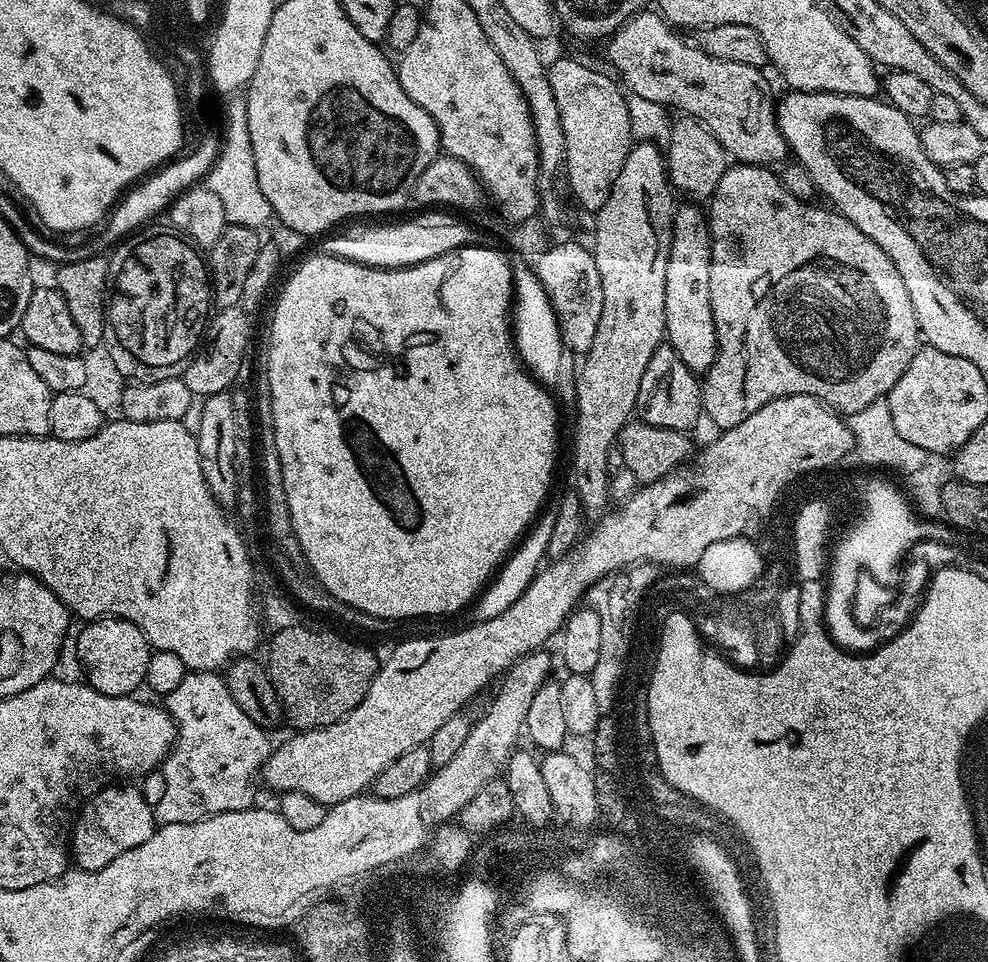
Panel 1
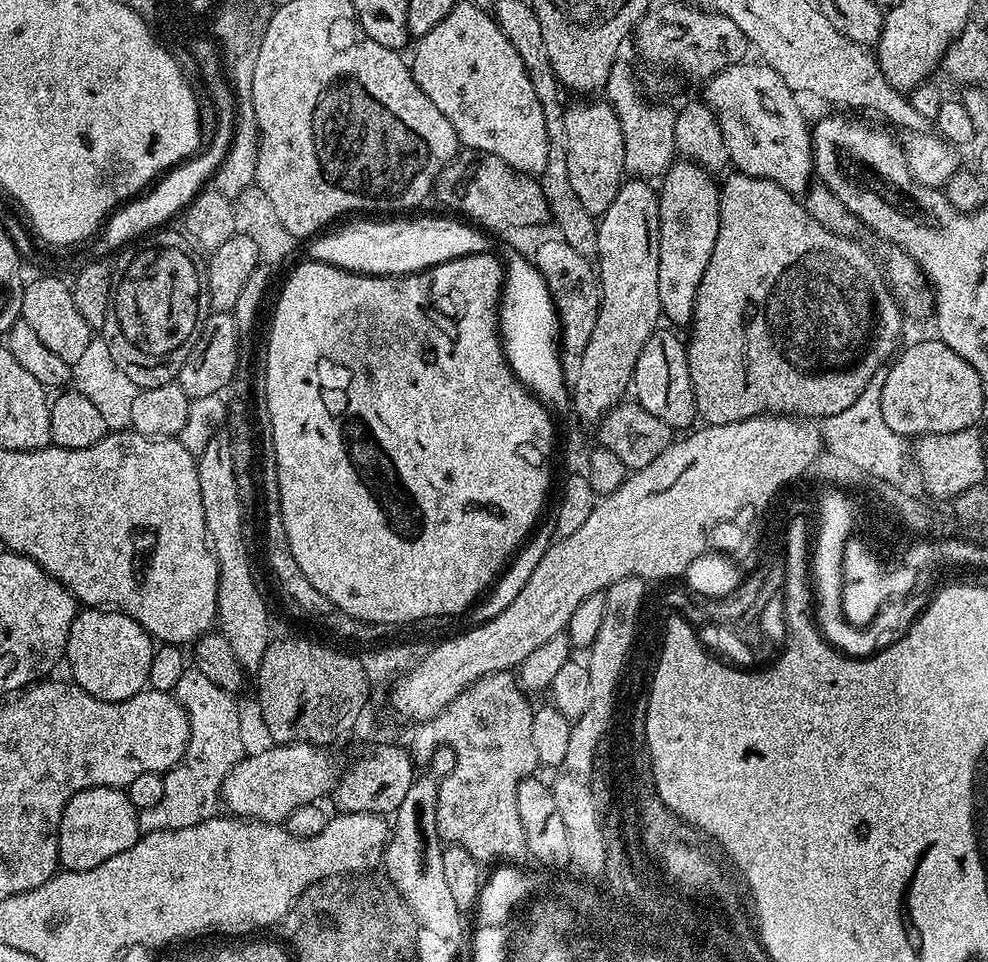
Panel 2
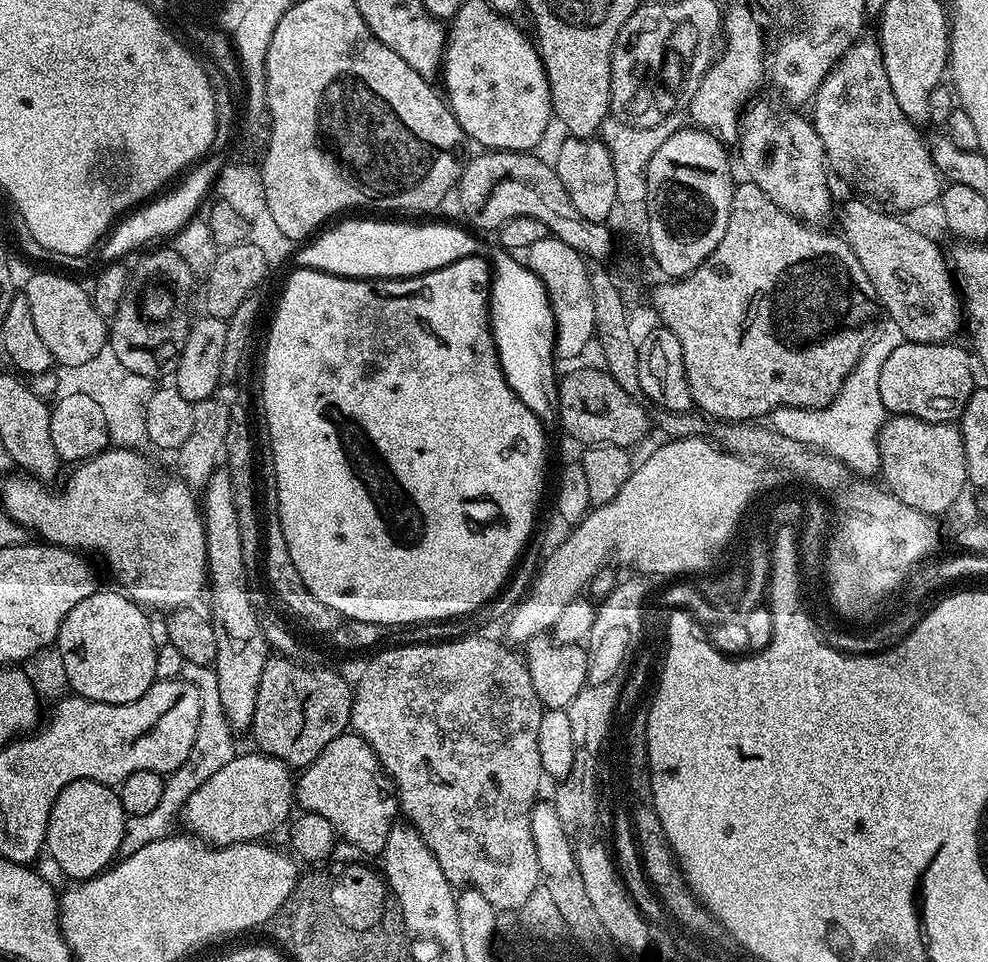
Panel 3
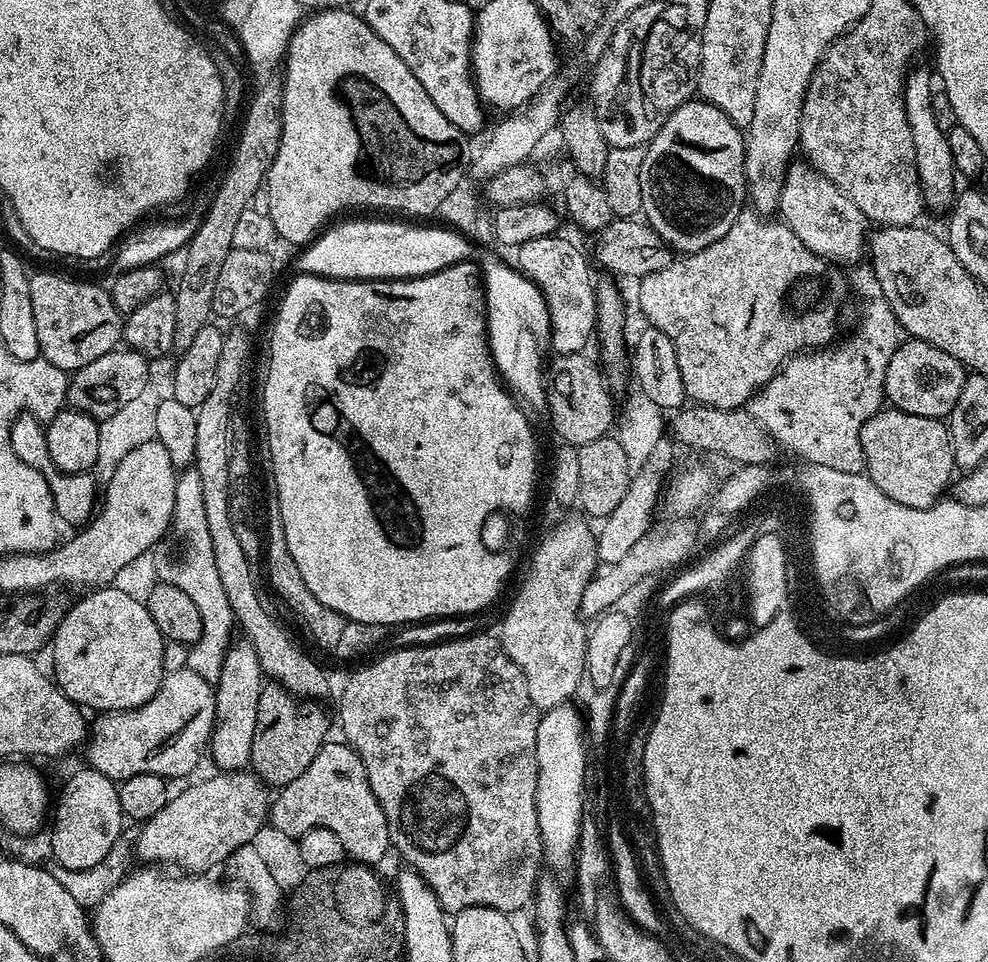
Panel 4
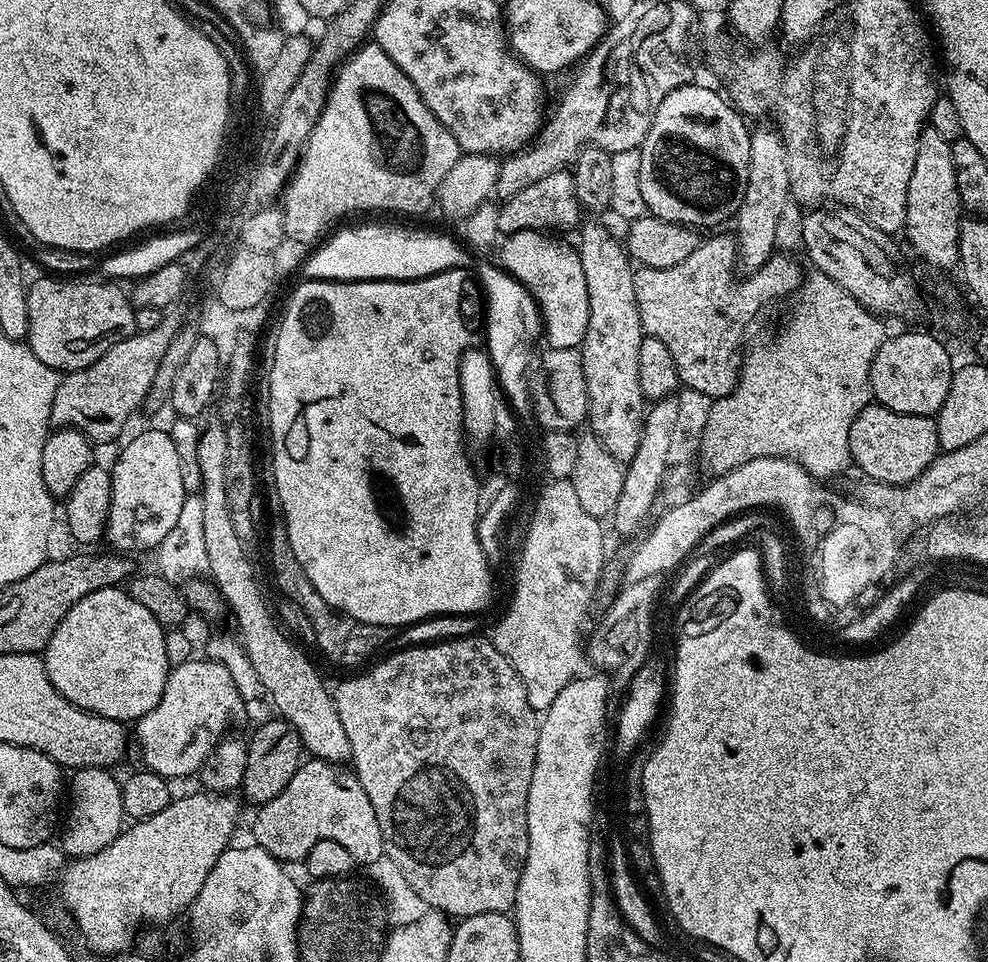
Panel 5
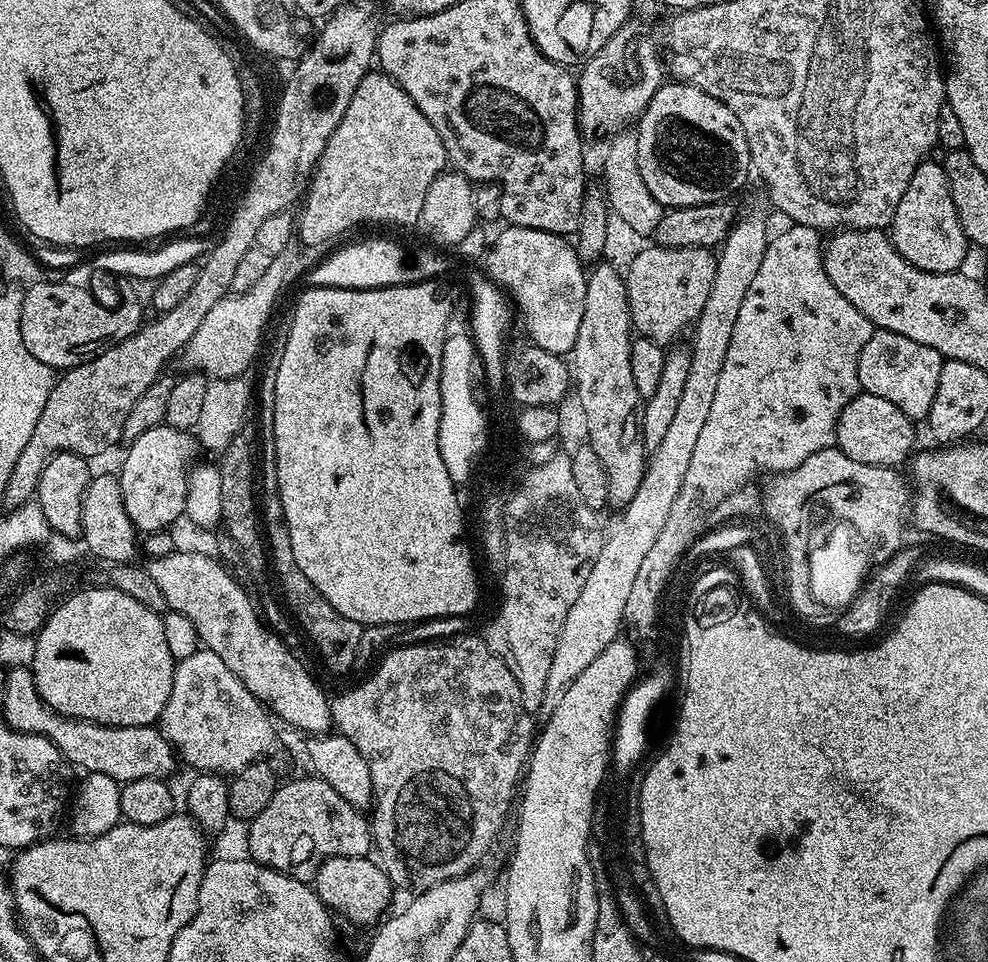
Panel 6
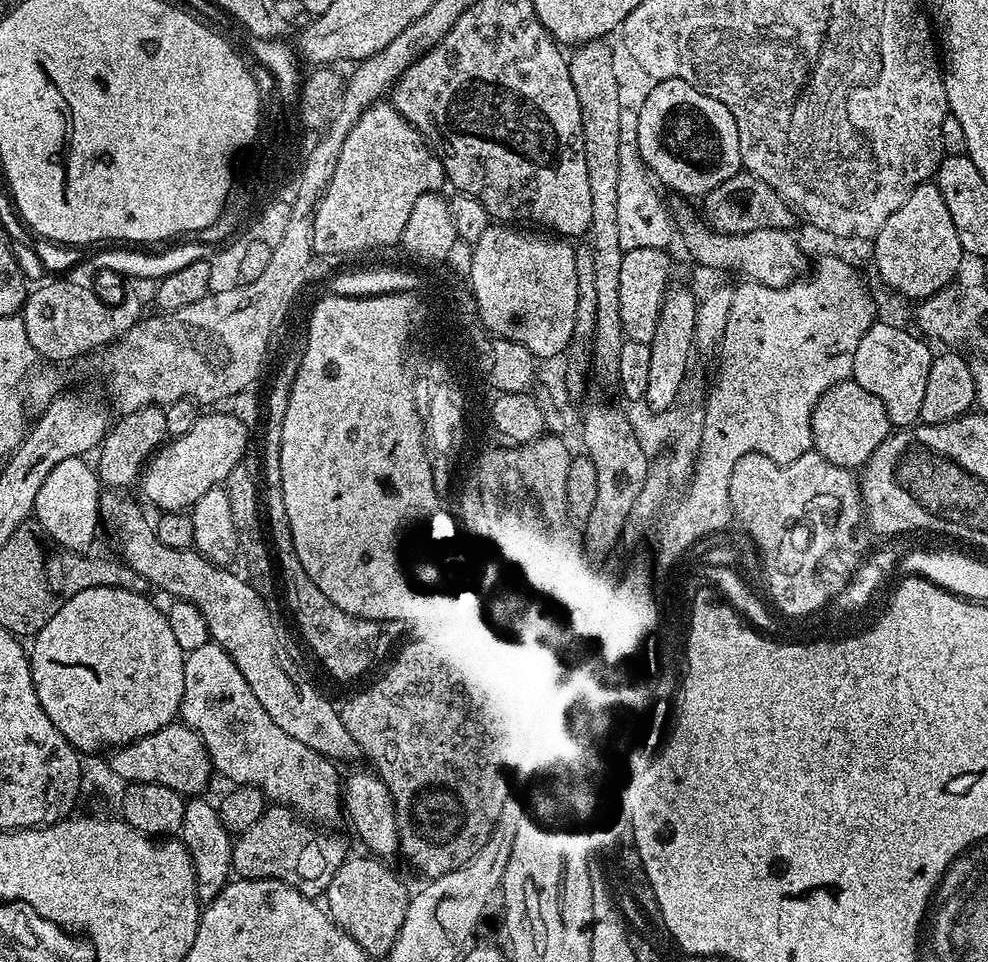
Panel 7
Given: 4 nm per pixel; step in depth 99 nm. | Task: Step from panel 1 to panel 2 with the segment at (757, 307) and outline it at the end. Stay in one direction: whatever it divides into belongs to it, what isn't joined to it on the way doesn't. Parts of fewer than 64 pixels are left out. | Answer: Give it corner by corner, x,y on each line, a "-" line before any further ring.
733,171
731,175
725,175
724,184
722,180
719,185
720,233
714,242
714,254
710,258
710,266
706,266
706,274
694,302
690,325
692,337
687,337
686,340
688,369
699,419
705,425
710,425
742,422
752,416
765,414
795,414
800,418
823,418
842,414
842,410
847,410
854,406
854,402
858,402
858,394
866,390
870,378
874,378
874,374
893,359
897,351
896,343
900,340
901,308
885,280
878,260
875,260
856,238
839,236
826,230
825,226
820,225
807,213
803,203
793,193
787,192
773,180
738,171

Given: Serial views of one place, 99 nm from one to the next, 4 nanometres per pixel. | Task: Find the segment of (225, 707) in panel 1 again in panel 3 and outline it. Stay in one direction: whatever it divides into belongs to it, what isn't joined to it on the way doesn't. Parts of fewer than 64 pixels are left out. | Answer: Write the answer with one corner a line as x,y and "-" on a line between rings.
185,664
182,666
180,676
198,690
200,699
200,717
198,718
198,734
194,734
194,746
190,746
190,754
182,766
178,766
173,772
167,773
166,783
162,790
162,799
158,801
158,806
151,814
141,816
129,816
124,821
124,837
120,847
120,856
126,857
142,850
142,846
150,846
150,842
165,840
173,831
172,828
181,819
184,811
184,803
190,796
206,782
206,778
211,778
213,774
218,774
226,762
230,762
238,754
234,729
226,714
222,710
222,698
218,698
218,678
215,667
198,666
197,664

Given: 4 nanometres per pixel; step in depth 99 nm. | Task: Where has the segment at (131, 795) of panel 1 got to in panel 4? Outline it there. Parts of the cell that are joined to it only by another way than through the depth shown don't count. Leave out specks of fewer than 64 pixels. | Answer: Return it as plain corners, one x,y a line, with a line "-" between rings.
81,766
81,768
78,769
77,772
74,773
73,776
70,777
69,780
65,782
64,789
62,789
60,792
60,801
58,801
57,804
55,801
54,815
51,817
50,820
50,828
51,824
52,824
52,856
53,856
51,857
51,859
55,861
55,863
61,864
61,866
66,868
66,870
90,870
90,866
98,866
98,862
102,862
102,858
106,858
106,854
110,854
110,850
114,846
114,842
125,831
124,824
126,825
126,817
124,815
124,811
122,810
122,806
118,802
117,781
111,780
110,778
106,778
106,774
102,774
98,770
94,770
93,768
87,766

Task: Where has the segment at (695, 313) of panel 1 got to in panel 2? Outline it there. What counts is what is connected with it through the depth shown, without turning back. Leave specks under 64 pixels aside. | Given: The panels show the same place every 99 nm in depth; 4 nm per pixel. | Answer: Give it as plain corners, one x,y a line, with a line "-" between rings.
685,159
679,163
673,163
658,184
658,298
665,321
673,320
676,324
688,326
692,323
696,295
706,274
706,266
710,266
714,242
720,233
720,190
717,181
712,181
715,179
700,165

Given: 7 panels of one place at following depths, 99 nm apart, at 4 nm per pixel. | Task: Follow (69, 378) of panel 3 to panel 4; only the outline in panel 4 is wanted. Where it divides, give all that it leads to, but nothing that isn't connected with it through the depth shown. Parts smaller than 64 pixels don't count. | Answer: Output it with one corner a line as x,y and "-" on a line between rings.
173,355
157,357
150,366
146,386
138,394
138,398
131,399
126,405
120,407
110,418
99,423
98,458
96,459
95,471
97,477
107,480
112,477
119,462
142,442
155,440
155,415
161,402
172,399
174,394
174,370
176,359

